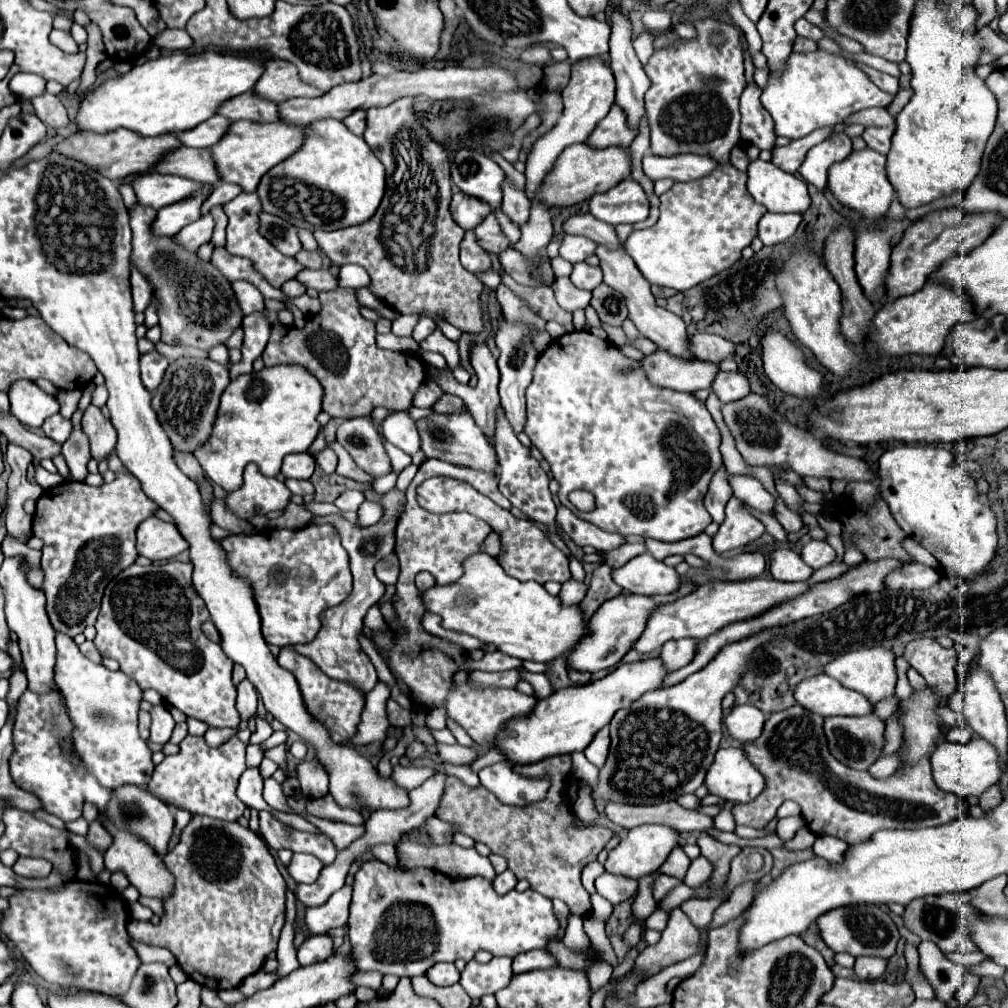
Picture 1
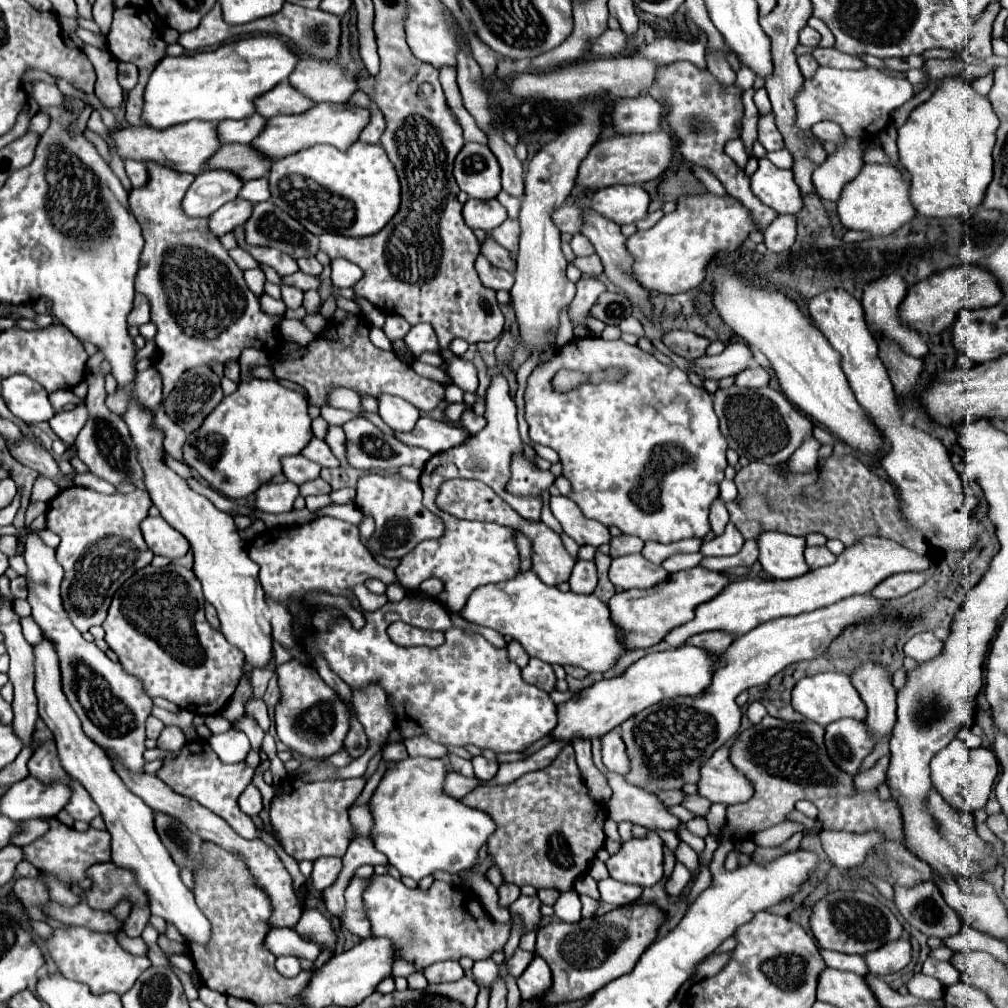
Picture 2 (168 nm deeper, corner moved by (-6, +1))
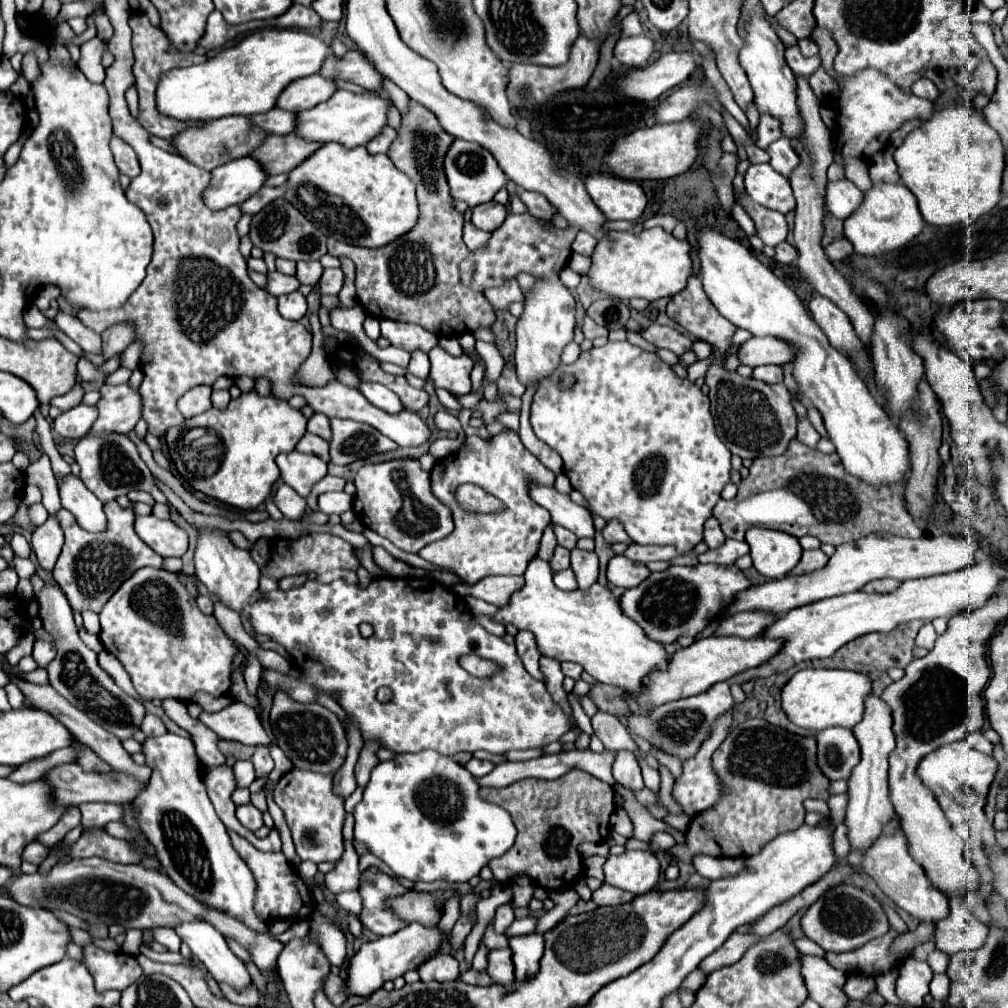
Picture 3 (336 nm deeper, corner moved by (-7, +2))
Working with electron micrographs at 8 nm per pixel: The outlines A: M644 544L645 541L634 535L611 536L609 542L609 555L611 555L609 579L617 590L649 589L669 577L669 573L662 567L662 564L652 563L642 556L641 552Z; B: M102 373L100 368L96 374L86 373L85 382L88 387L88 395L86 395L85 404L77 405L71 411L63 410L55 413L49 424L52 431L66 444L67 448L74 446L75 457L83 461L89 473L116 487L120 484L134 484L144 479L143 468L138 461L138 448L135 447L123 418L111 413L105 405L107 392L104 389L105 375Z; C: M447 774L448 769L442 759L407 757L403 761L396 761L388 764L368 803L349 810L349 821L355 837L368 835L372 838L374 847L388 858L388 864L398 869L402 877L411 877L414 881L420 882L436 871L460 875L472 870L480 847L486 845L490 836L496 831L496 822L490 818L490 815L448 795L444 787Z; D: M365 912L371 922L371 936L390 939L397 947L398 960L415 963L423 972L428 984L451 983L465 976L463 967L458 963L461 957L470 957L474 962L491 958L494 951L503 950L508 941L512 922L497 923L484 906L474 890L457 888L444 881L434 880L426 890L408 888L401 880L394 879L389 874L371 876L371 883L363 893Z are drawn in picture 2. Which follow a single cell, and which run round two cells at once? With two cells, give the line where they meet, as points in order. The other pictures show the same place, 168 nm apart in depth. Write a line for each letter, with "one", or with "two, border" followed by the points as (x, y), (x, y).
A: two, border (640, 553), (634, 552), (611, 558)
B: two, border (85, 404), (88, 410), (88, 417), (73, 440), (73, 445)
C: two, border (367, 803), (372, 818), (372, 826), (368, 834)
D: two, border (457, 961), (453, 959), (440, 960), (421, 970)

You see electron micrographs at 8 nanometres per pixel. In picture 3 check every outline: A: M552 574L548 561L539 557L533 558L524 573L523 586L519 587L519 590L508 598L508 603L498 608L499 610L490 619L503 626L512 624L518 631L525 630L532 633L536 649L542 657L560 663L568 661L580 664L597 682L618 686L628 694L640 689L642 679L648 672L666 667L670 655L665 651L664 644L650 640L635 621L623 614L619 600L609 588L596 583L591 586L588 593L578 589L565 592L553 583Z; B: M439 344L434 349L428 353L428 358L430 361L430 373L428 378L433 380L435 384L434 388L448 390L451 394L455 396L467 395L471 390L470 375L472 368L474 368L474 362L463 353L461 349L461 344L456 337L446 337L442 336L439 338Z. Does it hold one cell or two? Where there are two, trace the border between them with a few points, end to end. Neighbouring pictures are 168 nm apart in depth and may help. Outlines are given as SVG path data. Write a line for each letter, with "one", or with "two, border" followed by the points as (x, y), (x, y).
A: one
B: two, border (438, 346), (440, 345), (454, 356), (464, 354)

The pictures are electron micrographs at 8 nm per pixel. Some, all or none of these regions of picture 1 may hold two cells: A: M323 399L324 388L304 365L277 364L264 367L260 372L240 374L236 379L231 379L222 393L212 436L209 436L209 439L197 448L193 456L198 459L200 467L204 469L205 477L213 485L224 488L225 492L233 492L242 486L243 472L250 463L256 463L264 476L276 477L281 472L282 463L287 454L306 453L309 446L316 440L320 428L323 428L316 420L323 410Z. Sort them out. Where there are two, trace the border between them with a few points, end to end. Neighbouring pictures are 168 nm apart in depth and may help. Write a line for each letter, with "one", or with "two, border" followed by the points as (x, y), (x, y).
A: one

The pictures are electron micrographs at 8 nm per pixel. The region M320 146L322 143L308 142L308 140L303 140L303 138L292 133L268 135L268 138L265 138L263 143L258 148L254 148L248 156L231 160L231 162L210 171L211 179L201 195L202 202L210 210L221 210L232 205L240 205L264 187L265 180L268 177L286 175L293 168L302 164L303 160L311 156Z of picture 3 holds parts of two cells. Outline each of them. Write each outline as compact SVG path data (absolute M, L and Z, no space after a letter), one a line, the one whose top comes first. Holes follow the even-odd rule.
M292 133L268 135L268 138L248 155L259 162L267 177L271 177L291 172L320 146L322 143L308 142Z
M248 156L231 160L210 171L211 179L201 195L210 210L221 210L240 205L264 187L267 173L259 162Z

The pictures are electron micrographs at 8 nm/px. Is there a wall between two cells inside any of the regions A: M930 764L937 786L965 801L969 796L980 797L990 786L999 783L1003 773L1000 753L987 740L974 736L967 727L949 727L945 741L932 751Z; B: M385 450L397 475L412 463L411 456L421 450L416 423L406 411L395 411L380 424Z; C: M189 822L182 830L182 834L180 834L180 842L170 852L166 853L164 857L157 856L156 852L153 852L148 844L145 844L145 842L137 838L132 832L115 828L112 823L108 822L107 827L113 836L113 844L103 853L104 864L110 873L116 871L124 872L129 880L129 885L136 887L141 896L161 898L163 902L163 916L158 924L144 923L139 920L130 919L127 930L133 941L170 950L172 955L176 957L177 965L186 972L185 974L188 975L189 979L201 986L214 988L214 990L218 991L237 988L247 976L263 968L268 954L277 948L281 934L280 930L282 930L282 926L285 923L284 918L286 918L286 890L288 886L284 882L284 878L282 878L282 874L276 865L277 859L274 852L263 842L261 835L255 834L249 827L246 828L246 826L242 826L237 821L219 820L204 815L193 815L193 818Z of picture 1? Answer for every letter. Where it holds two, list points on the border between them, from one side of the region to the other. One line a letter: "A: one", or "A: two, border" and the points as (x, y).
A: two, border (973, 735), (966, 742), (945, 741)
B: two, border (385, 441), (389, 441), (410, 456)
C: two, border (163, 857), (163, 865), (172, 877), (172, 887), (168, 894), (161, 899)

